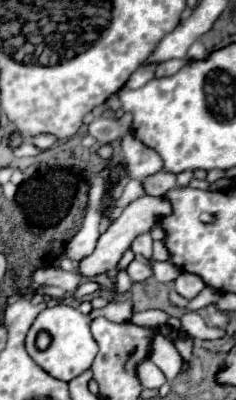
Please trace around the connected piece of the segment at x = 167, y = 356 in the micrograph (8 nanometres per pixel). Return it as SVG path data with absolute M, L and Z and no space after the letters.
M156 335L156 339L152 339L150 359L160 367L168 381L172 381L182 369L180 353L176 351L176 347L172 347L172 343L168 343L168 339L164 339L164 335Z

